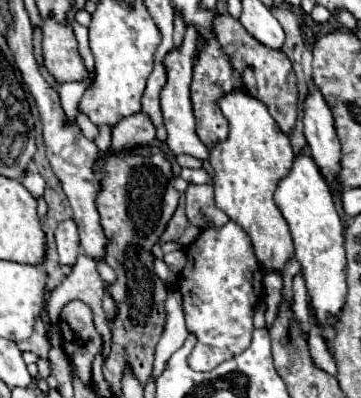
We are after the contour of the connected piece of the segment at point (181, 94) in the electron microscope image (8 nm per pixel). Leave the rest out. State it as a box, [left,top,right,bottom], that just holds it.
[160,27,208,161]

